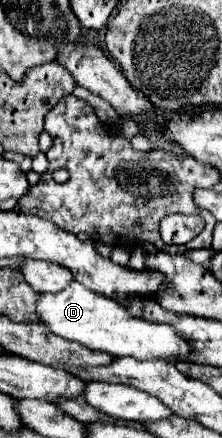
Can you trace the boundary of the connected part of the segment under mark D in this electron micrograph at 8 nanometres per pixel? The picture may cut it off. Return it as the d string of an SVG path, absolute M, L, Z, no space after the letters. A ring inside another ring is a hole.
M76 280L70 282L62 292L40 294L40 300L36 304L36 314L40 322L46 324L58 336L80 342L82 346L92 350L108 352L112 356L132 356L136 360L162 358L168 362L176 362L176 358L180 360L188 358L188 344L180 340L180 336L176 336L172 326L152 324L152 322L134 318L116 300L108 300L106 296L100 296L84 288Z

